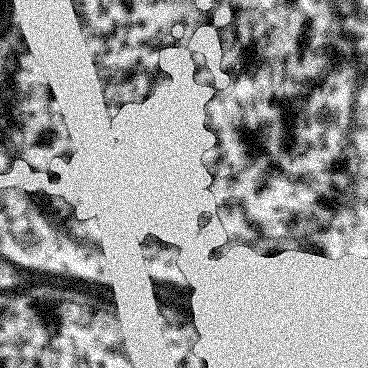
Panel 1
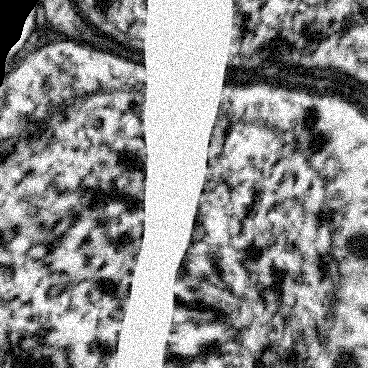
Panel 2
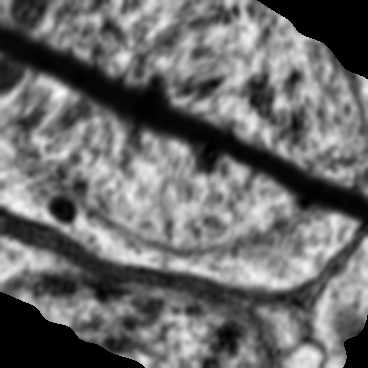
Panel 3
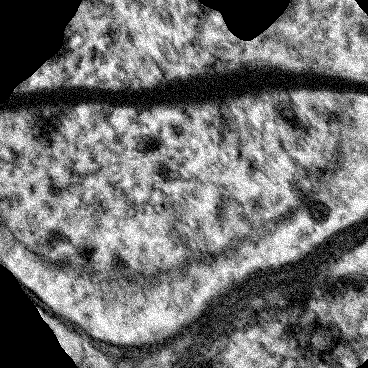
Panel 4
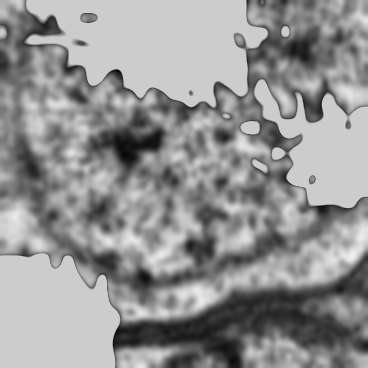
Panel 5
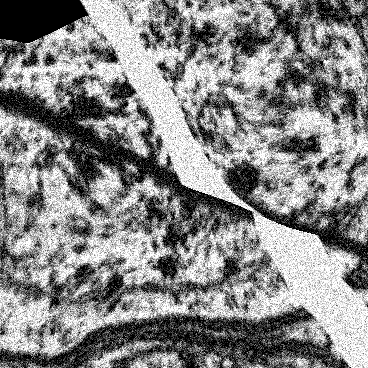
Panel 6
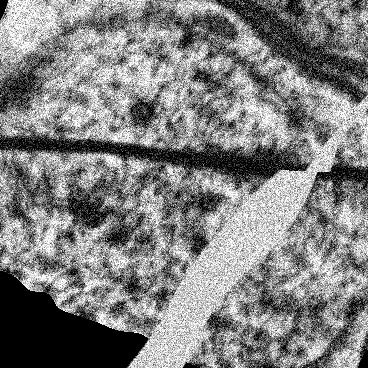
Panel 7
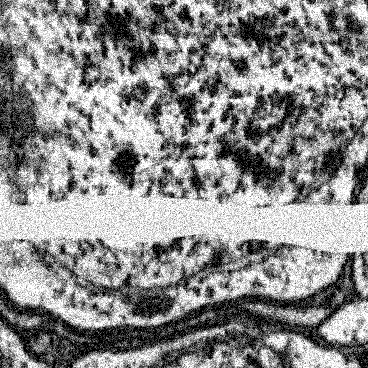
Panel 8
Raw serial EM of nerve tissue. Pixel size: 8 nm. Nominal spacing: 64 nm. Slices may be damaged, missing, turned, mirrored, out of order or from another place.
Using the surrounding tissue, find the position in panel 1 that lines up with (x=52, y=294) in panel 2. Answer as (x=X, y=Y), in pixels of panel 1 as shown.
(x=164, y=22)

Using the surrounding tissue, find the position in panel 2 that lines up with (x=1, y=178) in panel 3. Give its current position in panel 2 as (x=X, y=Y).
(x=359, y=151)

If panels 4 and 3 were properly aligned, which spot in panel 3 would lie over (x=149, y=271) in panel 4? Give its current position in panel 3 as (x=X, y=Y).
(x=251, y=243)

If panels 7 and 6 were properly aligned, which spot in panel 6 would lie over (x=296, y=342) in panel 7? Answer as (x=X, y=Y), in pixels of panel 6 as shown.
(x=340, y=49)

